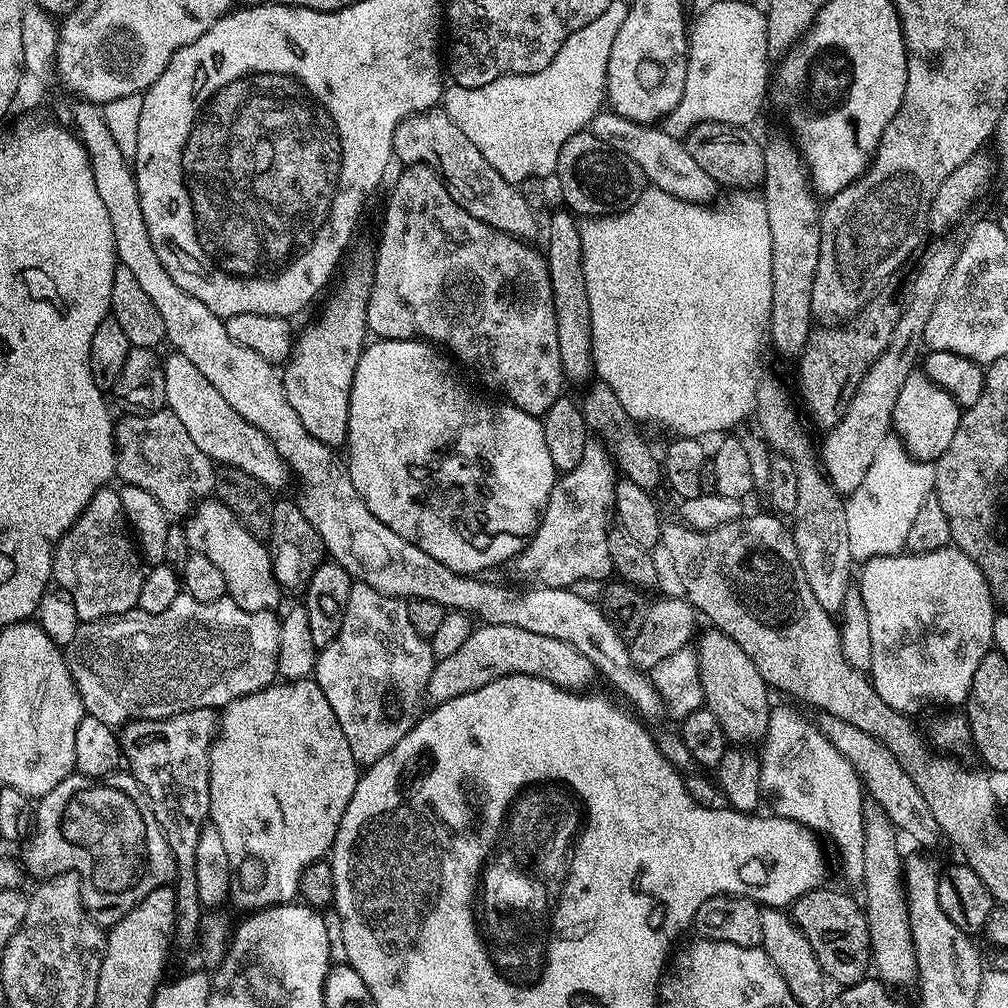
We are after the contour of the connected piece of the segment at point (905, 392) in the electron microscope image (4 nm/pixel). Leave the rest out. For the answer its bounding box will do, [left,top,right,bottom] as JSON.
[892,370,962,462]

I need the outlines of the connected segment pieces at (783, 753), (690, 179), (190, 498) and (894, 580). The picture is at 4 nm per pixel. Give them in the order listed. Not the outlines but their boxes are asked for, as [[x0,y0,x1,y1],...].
[[758,708,866,881],[590,110,718,204],[116,410,218,518],[858,546,998,714]]

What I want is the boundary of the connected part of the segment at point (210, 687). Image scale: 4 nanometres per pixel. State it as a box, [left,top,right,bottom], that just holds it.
[68,594,280,726]

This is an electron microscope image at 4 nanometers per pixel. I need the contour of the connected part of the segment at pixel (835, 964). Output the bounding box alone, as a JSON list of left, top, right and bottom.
[790,886,870,986]

